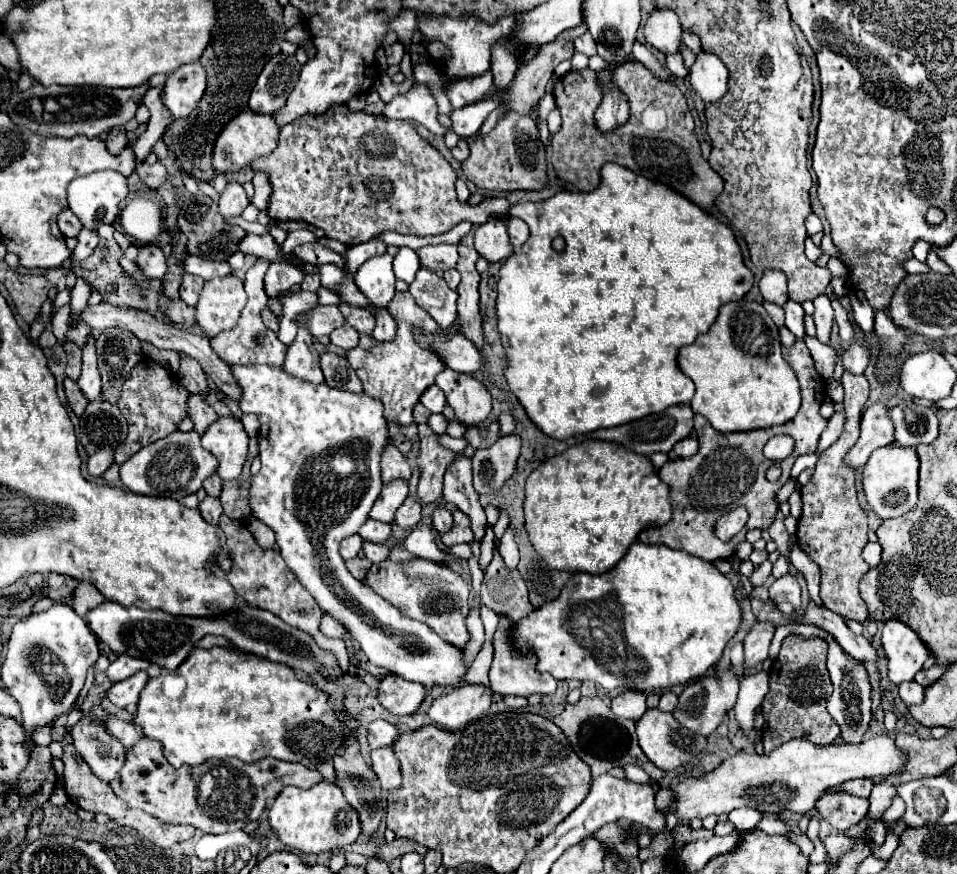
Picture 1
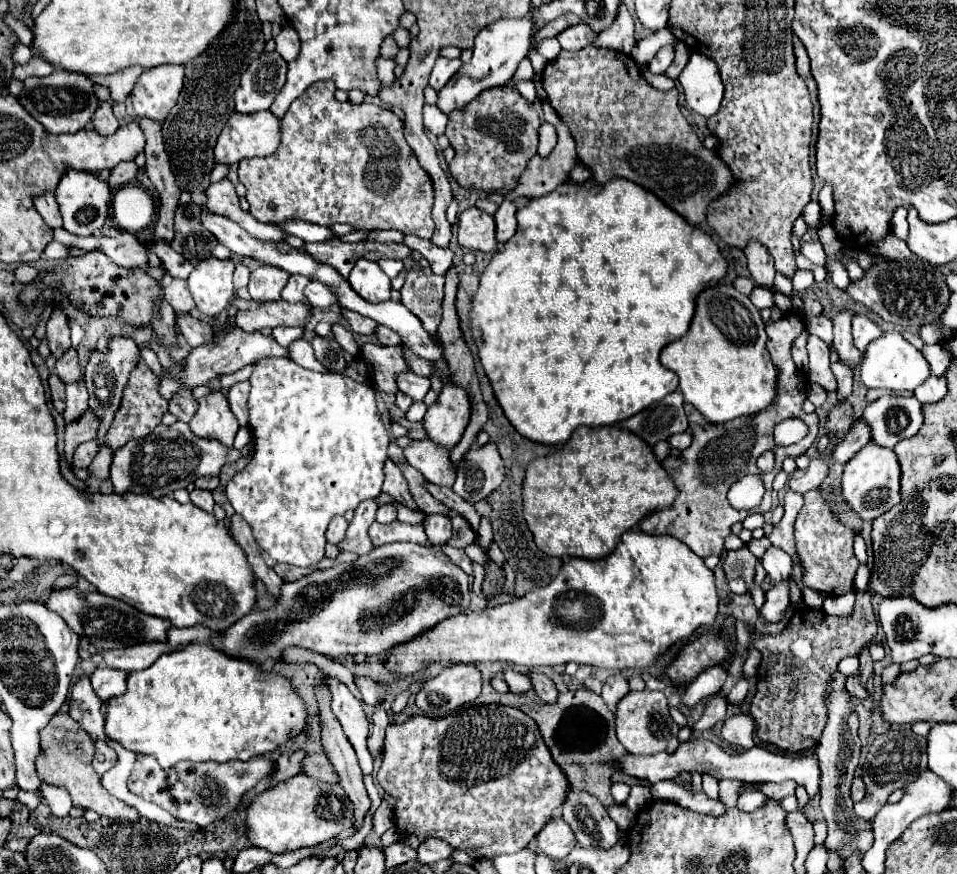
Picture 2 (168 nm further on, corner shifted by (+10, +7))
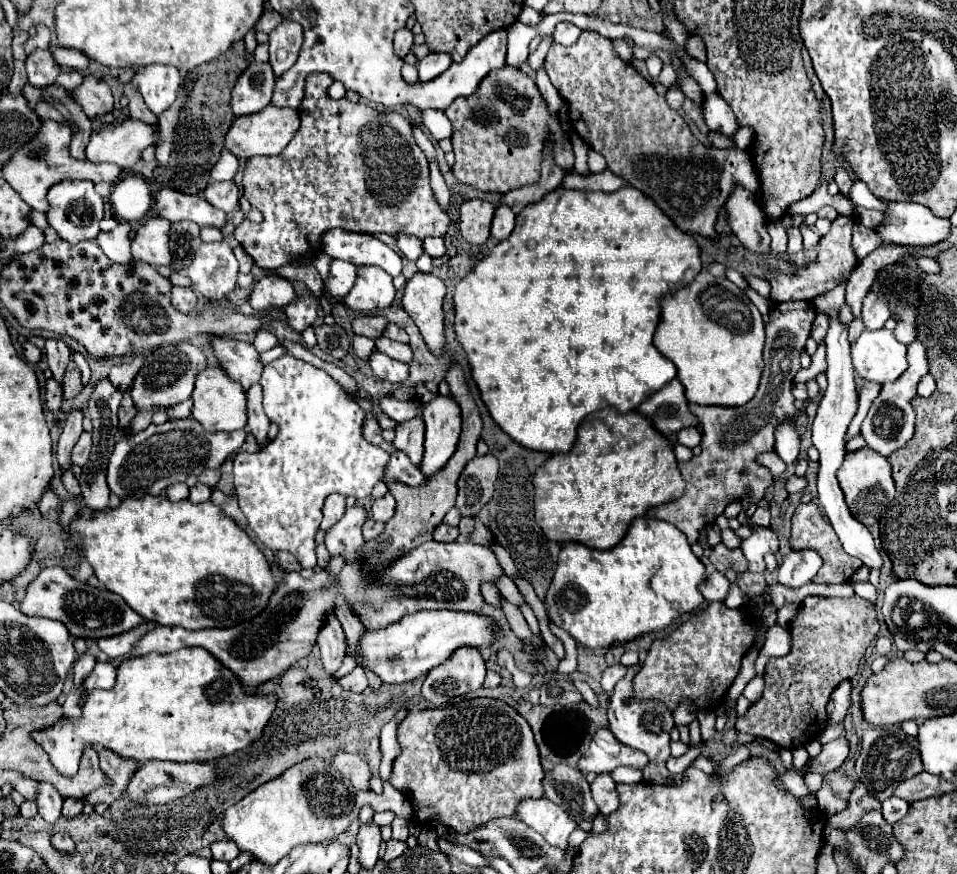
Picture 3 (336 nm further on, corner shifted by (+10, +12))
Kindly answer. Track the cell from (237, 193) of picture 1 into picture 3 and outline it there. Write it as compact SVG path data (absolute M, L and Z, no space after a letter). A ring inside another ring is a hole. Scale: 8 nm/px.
M213 182L205 188L205 198L211 206L231 214L239 206L239 188L235 182Z

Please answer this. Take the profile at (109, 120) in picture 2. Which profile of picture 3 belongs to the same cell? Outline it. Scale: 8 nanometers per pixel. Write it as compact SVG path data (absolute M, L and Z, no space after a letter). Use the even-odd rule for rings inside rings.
M87 74L83 82L71 92L73 92L73 100L83 108L83 112L89 118L103 116L113 110L113 94L109 86L103 82L103 78Z

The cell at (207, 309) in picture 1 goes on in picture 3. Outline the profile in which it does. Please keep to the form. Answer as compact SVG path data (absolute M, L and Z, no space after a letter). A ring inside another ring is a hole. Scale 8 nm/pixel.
M225 240L203 242L187 268L193 288L211 300L221 300L229 294L237 286L237 274L237 258Z

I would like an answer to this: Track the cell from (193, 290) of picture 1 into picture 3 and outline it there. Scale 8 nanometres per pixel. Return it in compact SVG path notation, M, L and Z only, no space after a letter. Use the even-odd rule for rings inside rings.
M173 286L173 298L171 298L173 306L183 312L183 314L189 314L193 312L193 308L197 306L197 296L191 288L181 288L181 286Z

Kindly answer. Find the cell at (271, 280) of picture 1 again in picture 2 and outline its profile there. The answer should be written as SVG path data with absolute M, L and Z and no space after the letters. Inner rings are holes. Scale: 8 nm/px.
M261 265L251 273L249 293L257 301L277 301L281 299L281 291L287 279L289 279L289 273L285 273L283 269Z

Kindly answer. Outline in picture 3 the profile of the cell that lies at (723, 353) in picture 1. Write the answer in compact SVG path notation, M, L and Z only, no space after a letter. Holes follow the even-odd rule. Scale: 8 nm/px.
M703 270L691 284L661 300L661 320L655 332L655 346L677 366L677 378L681 380L689 402L701 406L743 406L749 402L759 388L763 372L763 344L765 324L759 310L751 304L745 292L727 278L715 278Z

